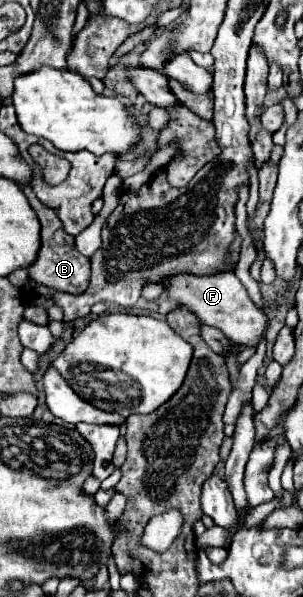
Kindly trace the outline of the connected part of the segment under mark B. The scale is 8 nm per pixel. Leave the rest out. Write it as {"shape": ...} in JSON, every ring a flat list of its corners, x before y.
{"shape":[[23,188,31,208,35,210,39,222,41,222,41,250,39,250,39,256,35,260,35,264,29,268,29,278,37,280,37,284,45,284,53,290,59,290,59,292,69,292,69,294,83,294,89,286,89,258,85,258,83,254,77,252,75,248,75,238,69,236,65,230,63,230,63,224,61,220,57,218,57,214,51,210,51,208,45,208,45,204,41,204,33,192,33,188]]}

